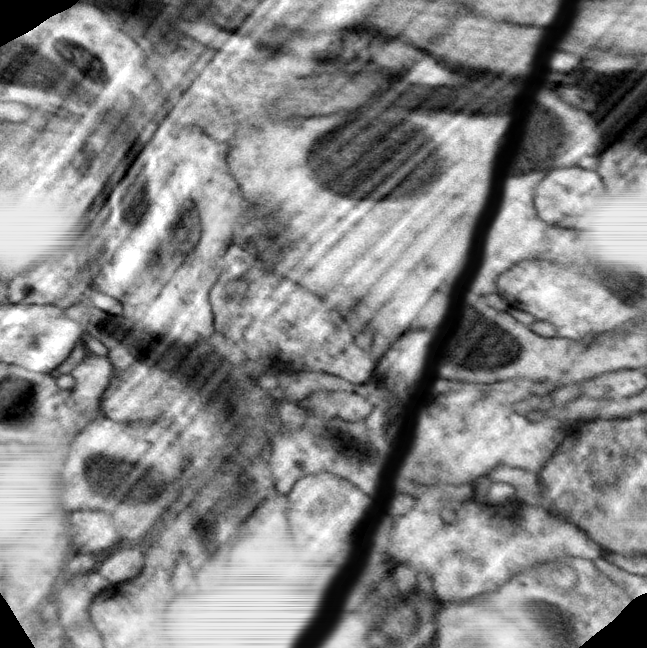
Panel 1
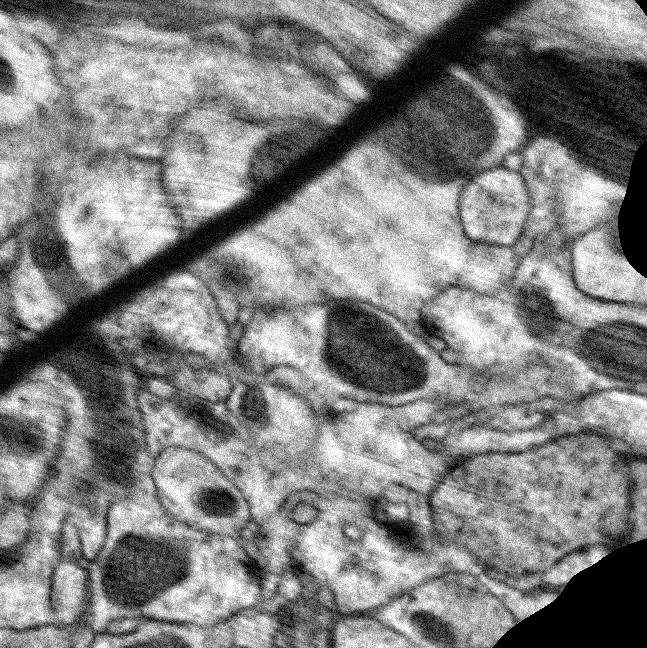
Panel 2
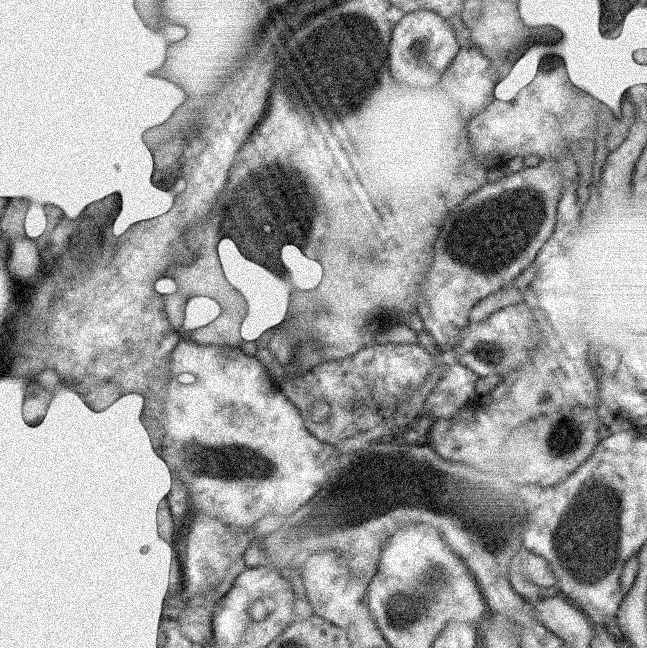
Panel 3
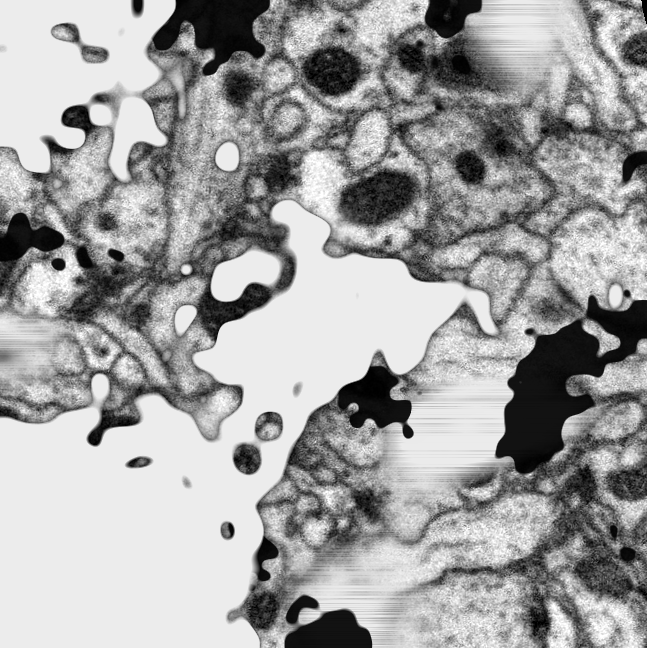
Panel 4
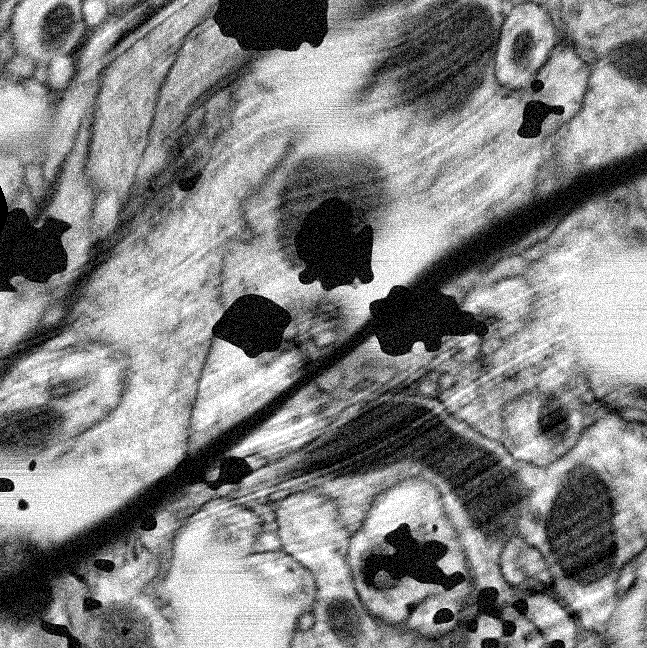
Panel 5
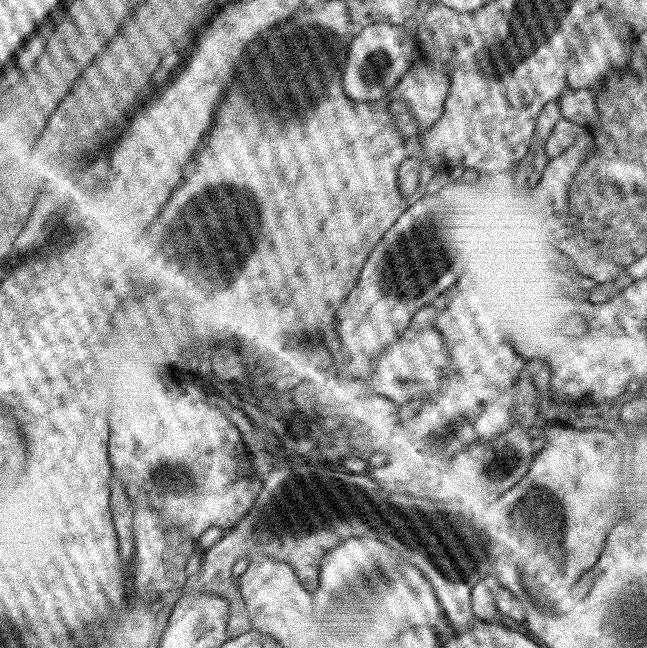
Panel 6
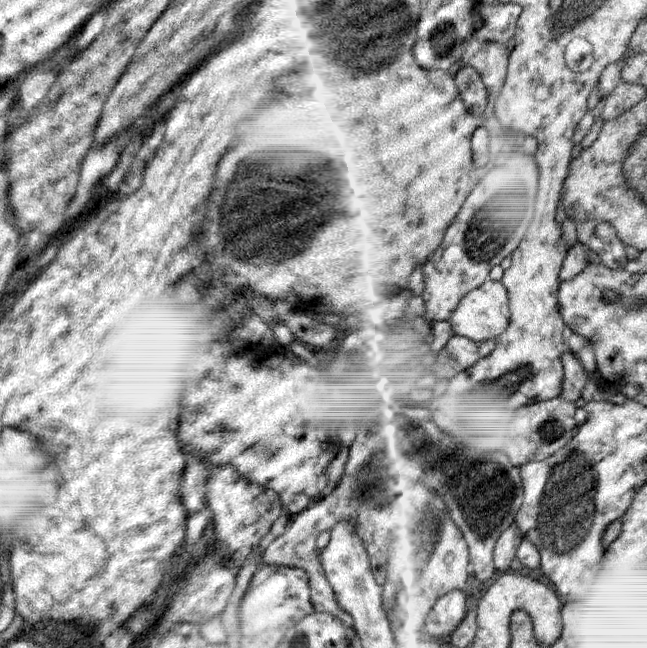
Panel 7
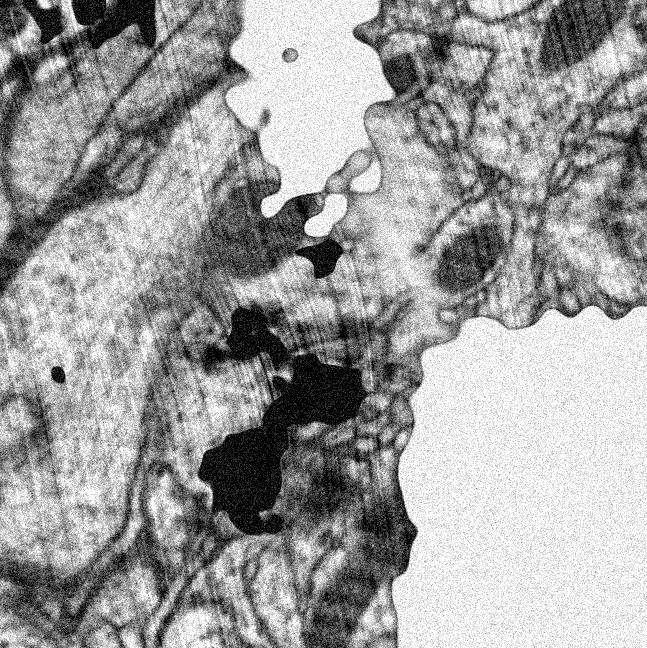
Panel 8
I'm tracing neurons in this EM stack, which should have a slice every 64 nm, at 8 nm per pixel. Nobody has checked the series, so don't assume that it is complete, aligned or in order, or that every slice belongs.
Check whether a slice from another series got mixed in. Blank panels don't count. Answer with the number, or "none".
4

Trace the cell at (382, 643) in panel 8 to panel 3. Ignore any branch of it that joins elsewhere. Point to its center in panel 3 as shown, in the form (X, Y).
(458, 641)

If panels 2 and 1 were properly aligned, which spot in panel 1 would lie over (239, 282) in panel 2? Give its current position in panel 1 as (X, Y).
(373, 308)

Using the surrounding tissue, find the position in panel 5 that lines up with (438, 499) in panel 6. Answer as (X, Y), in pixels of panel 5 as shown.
(484, 435)

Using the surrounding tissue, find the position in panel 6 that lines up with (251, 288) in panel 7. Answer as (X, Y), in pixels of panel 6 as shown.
(196, 319)

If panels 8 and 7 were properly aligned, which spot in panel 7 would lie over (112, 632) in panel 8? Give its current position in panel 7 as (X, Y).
(190, 630)

